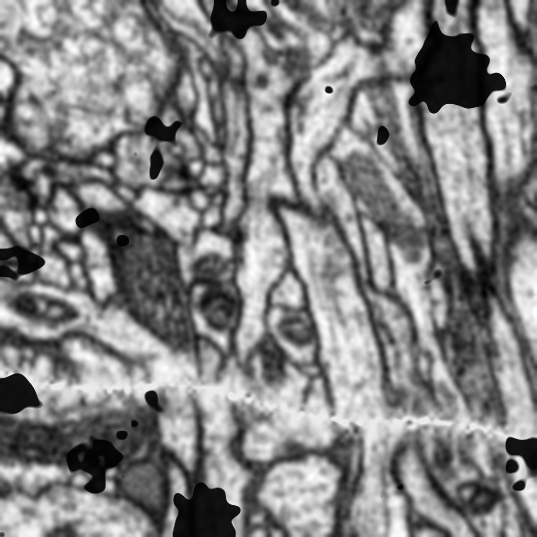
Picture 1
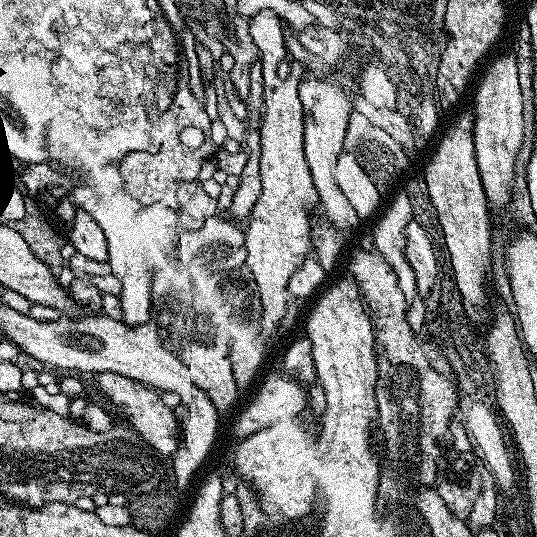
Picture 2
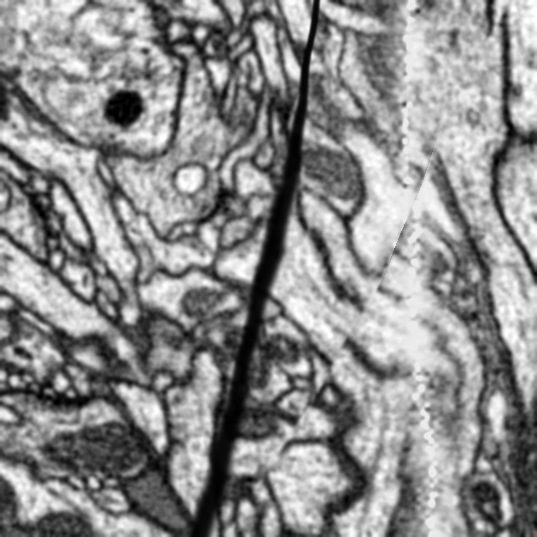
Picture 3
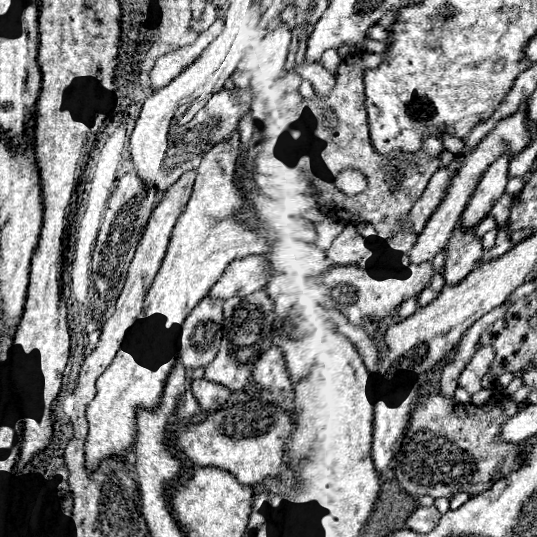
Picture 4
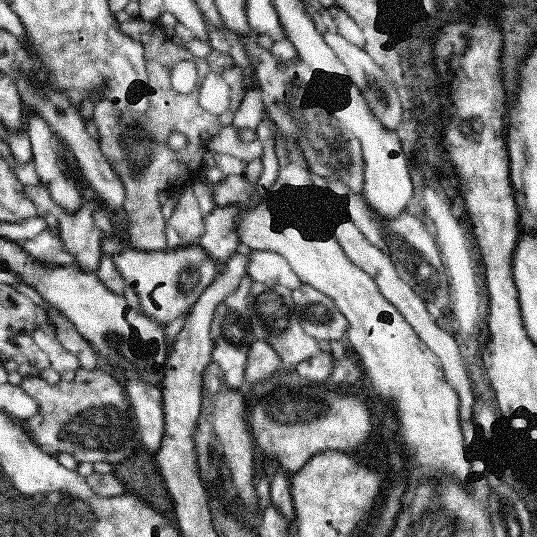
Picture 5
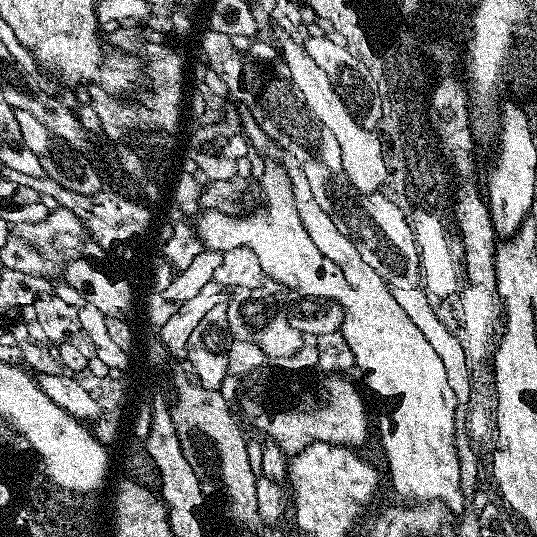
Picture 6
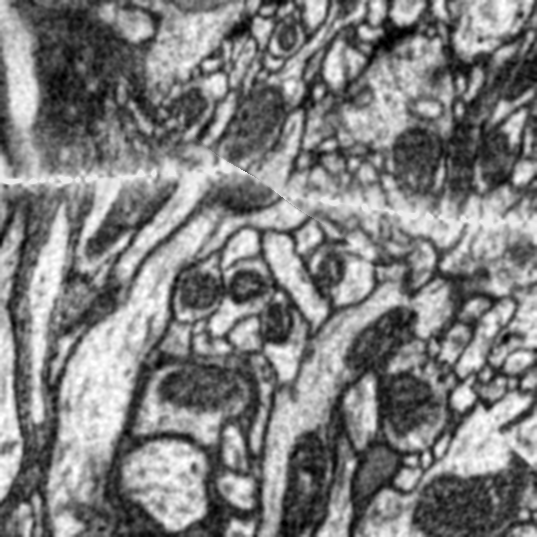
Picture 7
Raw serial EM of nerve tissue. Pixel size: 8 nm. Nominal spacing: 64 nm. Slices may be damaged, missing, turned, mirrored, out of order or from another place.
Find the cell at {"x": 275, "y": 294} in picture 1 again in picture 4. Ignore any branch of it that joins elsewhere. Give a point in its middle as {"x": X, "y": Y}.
{"x": 245, "y": 276}

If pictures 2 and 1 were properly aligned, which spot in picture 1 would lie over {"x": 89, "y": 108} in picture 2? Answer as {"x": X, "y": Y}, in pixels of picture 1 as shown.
{"x": 76, "y": 91}

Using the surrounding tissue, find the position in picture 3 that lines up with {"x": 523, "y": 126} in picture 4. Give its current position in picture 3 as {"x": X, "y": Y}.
{"x": 21, "y": 132}

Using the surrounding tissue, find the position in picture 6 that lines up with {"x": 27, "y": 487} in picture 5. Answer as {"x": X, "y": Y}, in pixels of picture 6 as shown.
{"x": 77, "y": 489}

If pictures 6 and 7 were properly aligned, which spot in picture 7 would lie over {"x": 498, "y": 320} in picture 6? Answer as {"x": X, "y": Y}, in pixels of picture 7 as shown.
{"x": 24, "y": 304}

